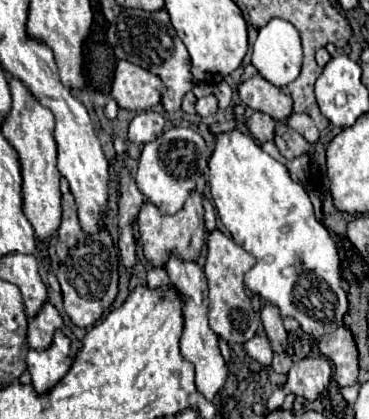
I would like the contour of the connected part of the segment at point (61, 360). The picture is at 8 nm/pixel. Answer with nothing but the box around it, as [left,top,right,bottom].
[27,332,73,394]

